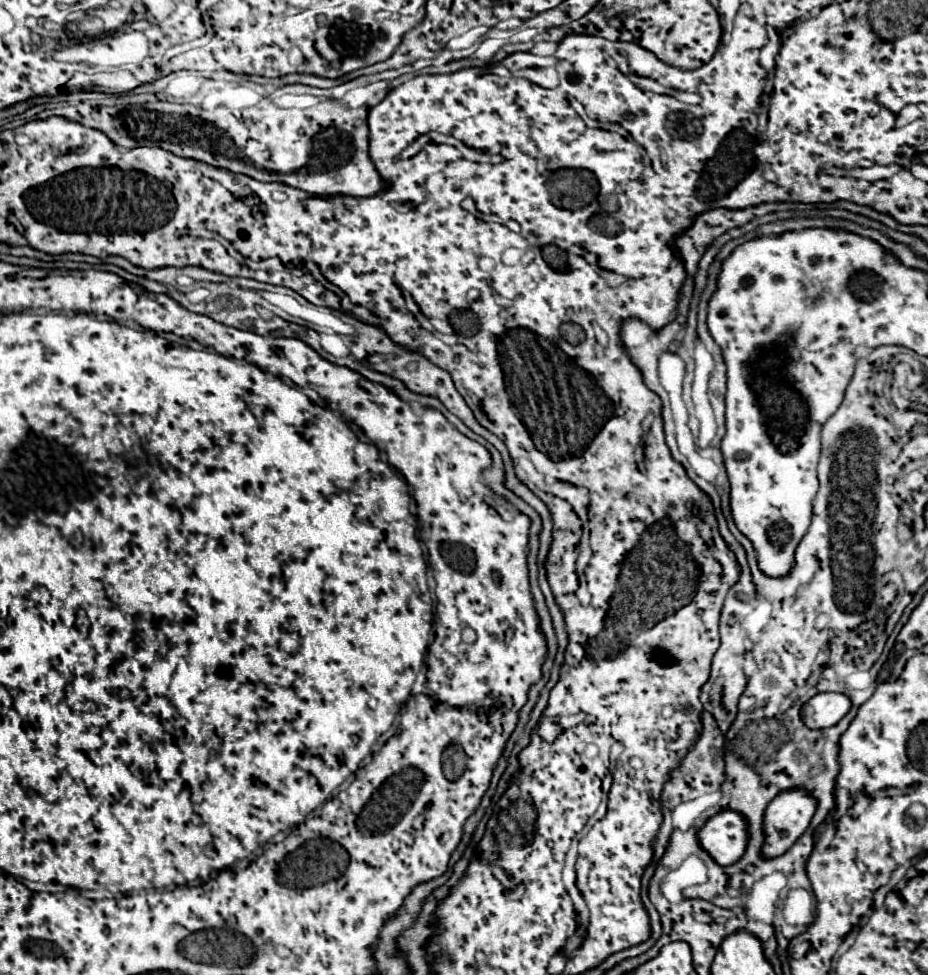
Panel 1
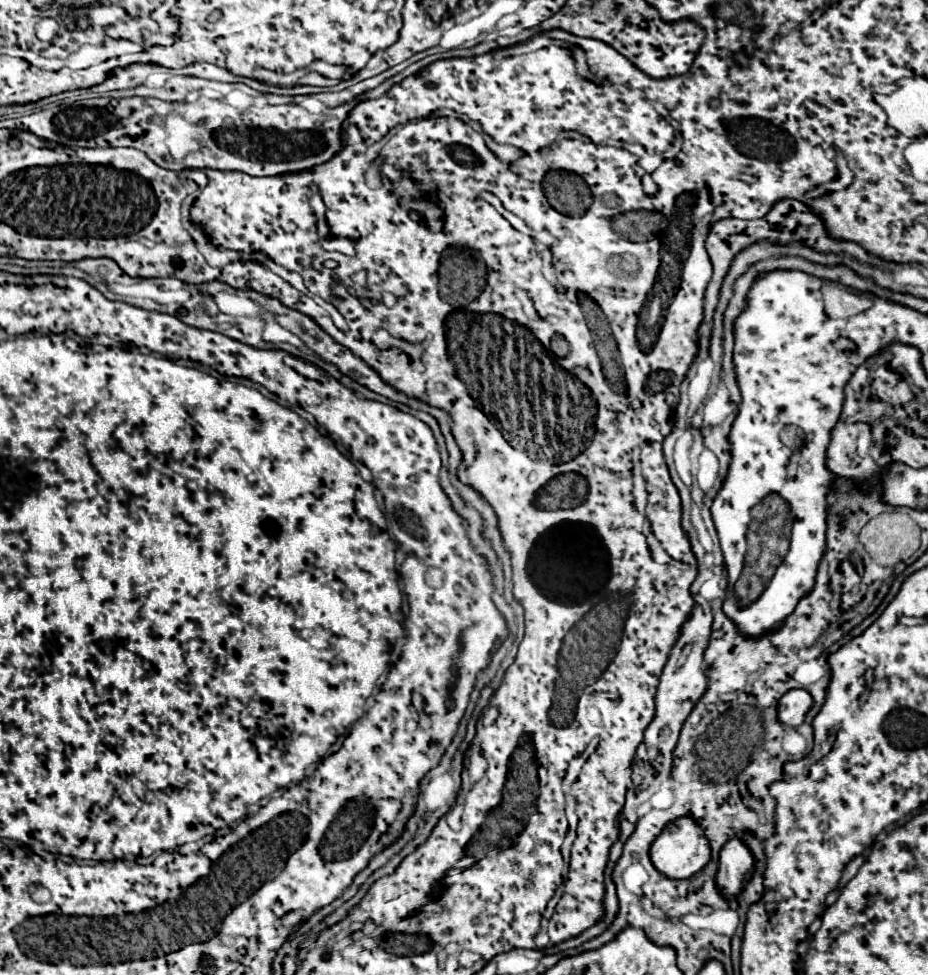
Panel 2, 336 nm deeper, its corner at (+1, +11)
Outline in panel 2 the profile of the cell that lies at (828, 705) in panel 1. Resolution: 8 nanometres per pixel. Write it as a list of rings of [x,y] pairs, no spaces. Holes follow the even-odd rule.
[[[791,689],[781,697],[777,711],[779,711],[779,721],[785,725],[799,727],[805,721],[807,711],[813,707],[813,697],[805,689]]]

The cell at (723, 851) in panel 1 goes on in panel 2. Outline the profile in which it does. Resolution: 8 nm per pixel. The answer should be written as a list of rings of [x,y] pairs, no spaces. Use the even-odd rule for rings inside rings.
[[[691,815],[679,817],[673,823],[669,823],[665,833],[657,837],[651,849],[653,865],[667,877],[691,877],[693,873],[699,873],[701,869],[705,869],[709,859],[711,859],[711,849],[709,849],[709,839],[705,837],[705,829],[701,821]]]

